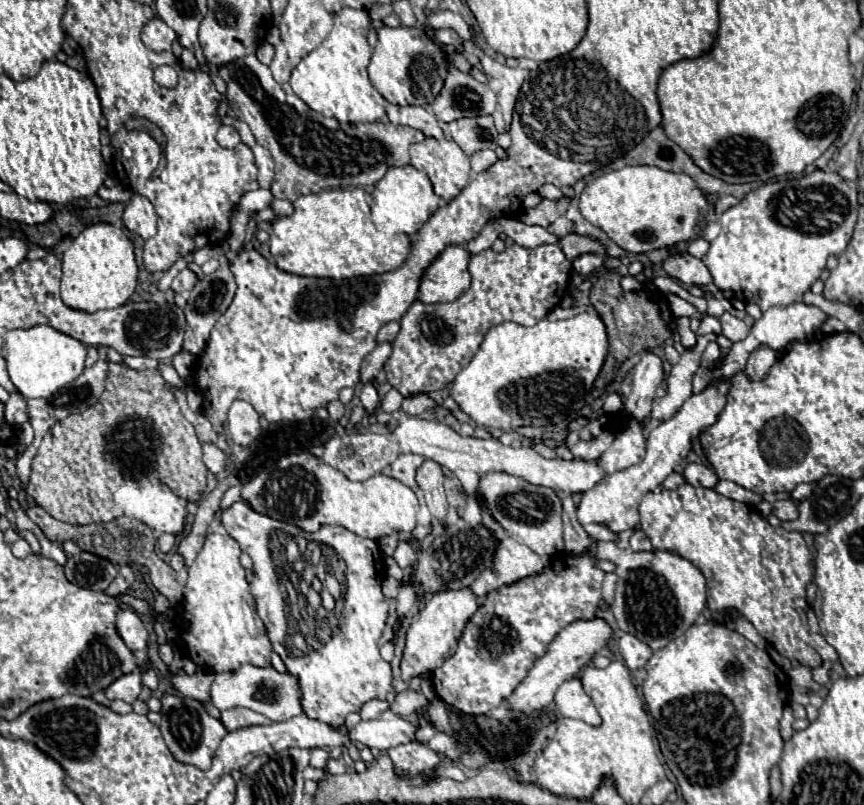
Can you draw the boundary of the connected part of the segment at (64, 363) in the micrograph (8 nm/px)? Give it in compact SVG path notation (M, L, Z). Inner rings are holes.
M49 325L5 331L3 349L9 379L23 397L49 397L63 385L75 381L83 373L83 363L87 355L83 343Z

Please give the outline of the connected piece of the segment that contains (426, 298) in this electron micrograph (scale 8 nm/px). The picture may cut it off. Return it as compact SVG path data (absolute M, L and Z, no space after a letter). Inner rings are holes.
M451 245L447 247L423 273L421 287L419 287L419 299L423 303L443 303L443 301L455 301L459 299L471 285L471 273L469 273L469 261L471 253L463 245Z

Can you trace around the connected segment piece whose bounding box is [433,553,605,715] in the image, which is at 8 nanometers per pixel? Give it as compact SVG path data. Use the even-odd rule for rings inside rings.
M589 553L577 559L579 569L549 567L541 575L501 587L480 600L485 605L479 605L479 613L473 615L473 621L483 621L483 625L467 623L467 629L475 629L475 637L469 639L471 633L465 633L455 655L433 673L435 693L445 703L469 715L487 715L491 709L499 707L505 697L511 697L527 671L565 625L595 617L605 573L597 569Z

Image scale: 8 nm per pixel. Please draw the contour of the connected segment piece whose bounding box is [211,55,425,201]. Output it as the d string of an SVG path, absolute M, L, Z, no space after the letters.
M247 55L243 59L231 61L227 65L221 65L217 69L211 69L217 77L221 77L227 83L227 99L235 117L245 121L257 143L263 145L265 149L269 149L273 161L275 161L275 179L271 185L271 193L277 199L287 199L293 201L299 195L309 195L309 193L317 193L323 189L331 189L331 187L367 187L367 185L375 185L389 167L405 167L409 165L409 147L413 143L421 143L425 141L425 135L417 129L411 127L403 127L403 125L393 125L393 123L359 123L359 125L351 125L347 123L349 129L341 127L341 123L337 119L327 119L323 115L317 115L311 111L311 121L299 119L297 111L293 111L287 105L285 93L281 89L281 85L271 77L271 71L267 65L259 63L259 59L255 55Z

